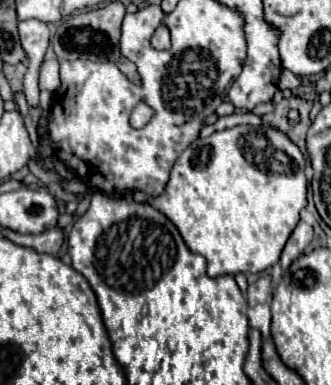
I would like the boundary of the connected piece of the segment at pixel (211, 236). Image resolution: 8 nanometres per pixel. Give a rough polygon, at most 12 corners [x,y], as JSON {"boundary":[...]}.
{"boundary":[[279,129],[191,143],[159,197],[209,277],[279,261],[307,205]]}

